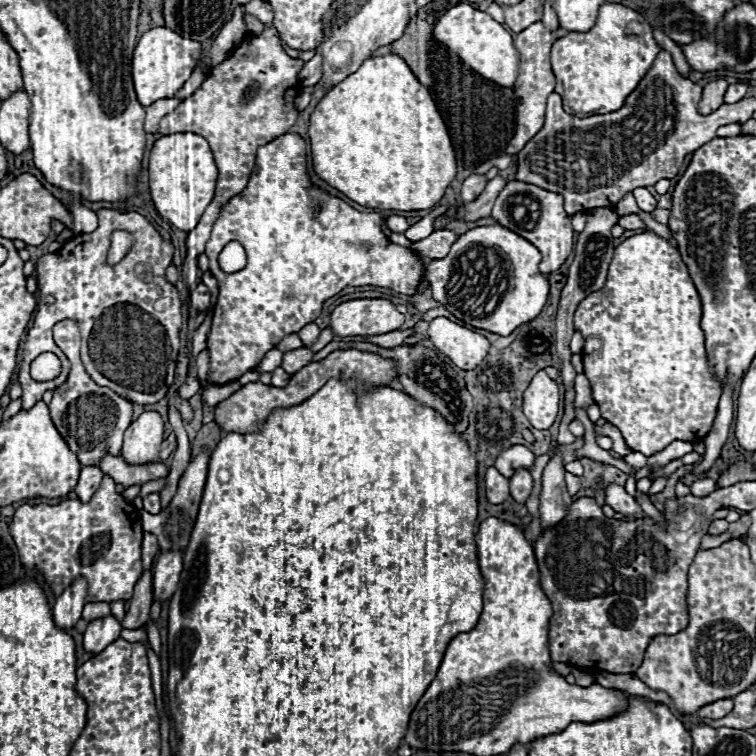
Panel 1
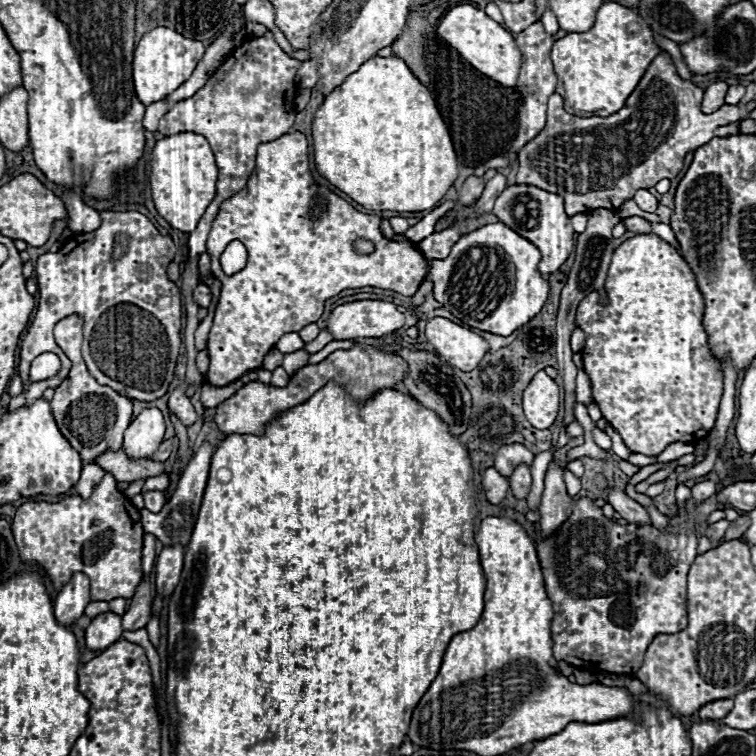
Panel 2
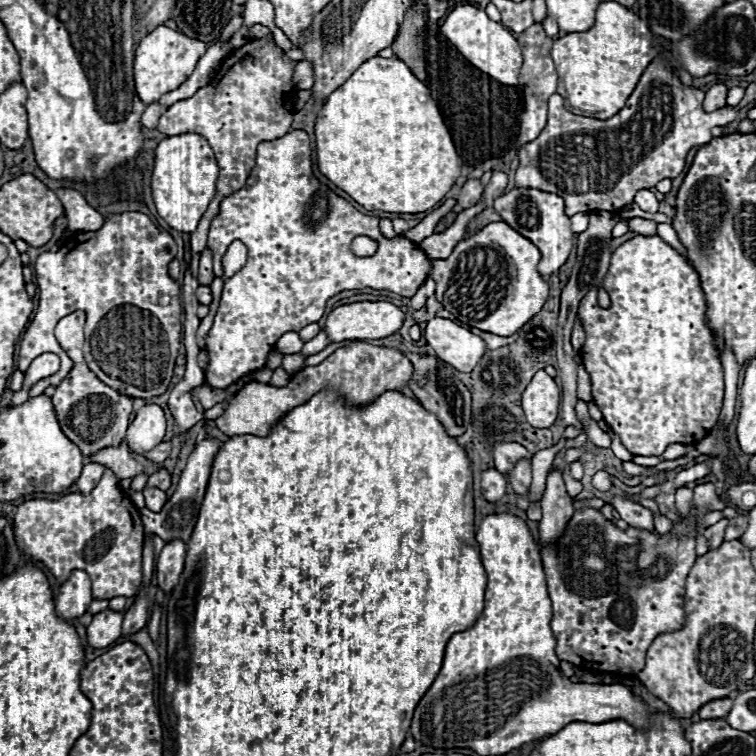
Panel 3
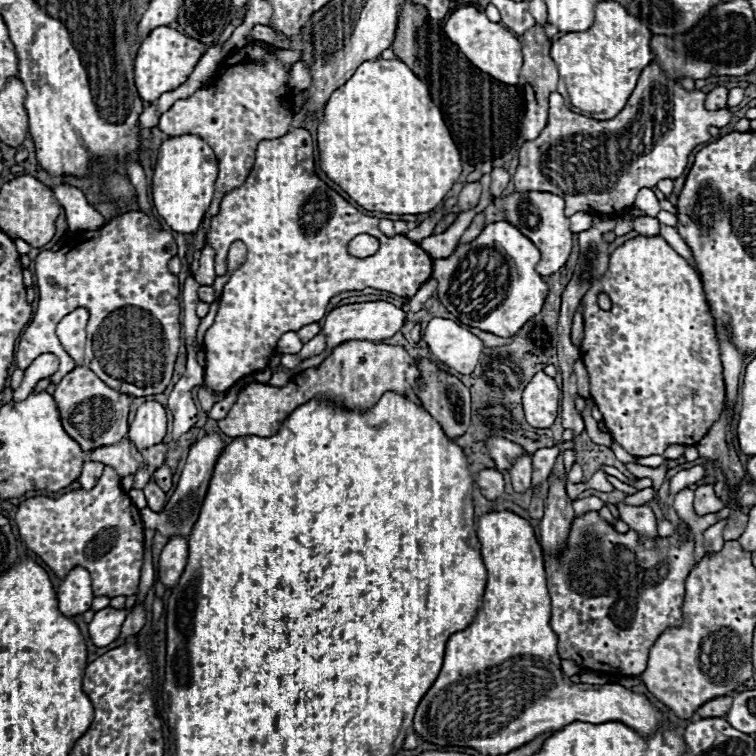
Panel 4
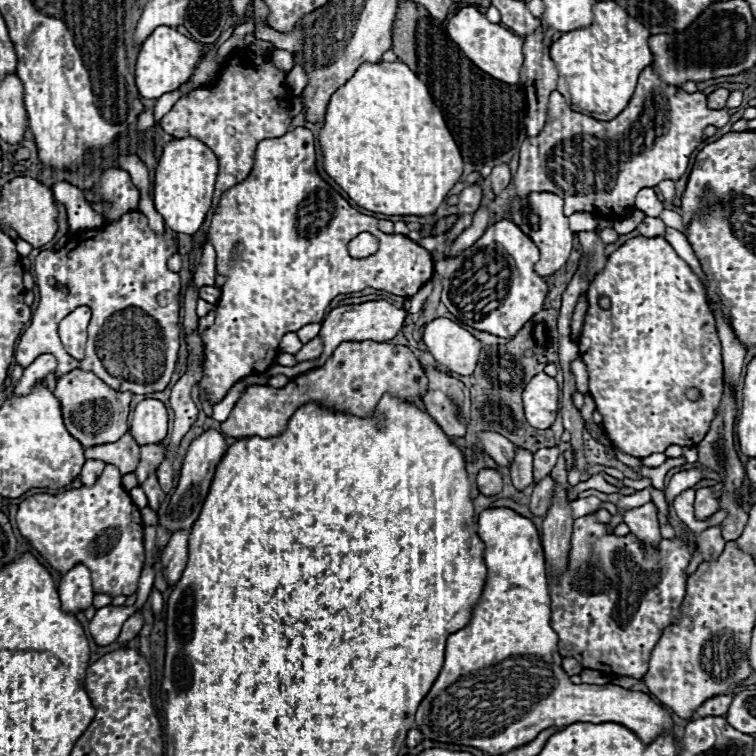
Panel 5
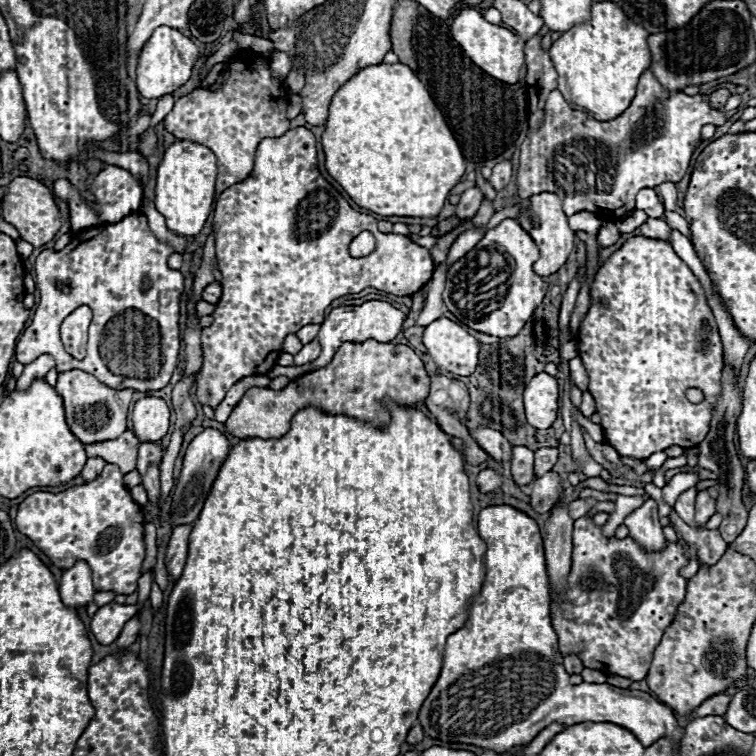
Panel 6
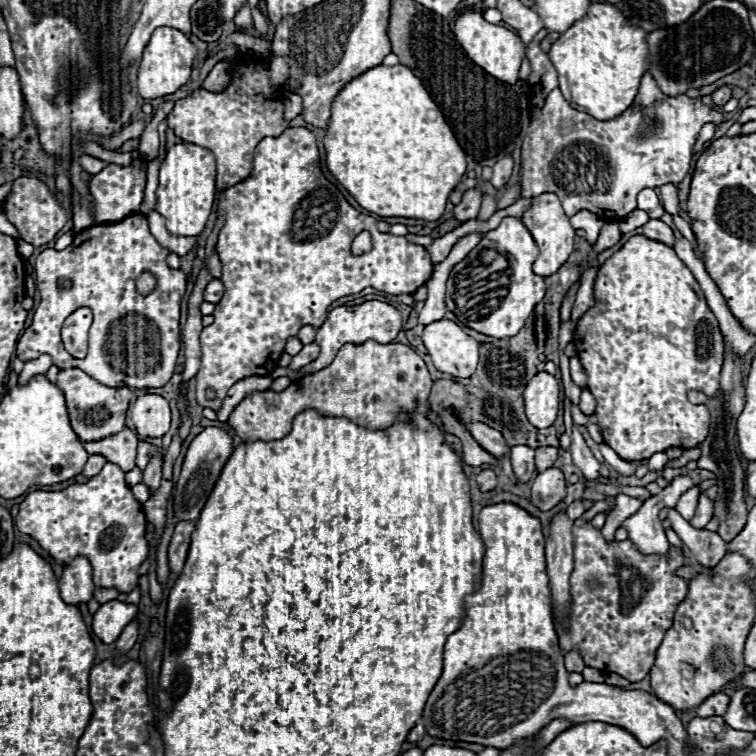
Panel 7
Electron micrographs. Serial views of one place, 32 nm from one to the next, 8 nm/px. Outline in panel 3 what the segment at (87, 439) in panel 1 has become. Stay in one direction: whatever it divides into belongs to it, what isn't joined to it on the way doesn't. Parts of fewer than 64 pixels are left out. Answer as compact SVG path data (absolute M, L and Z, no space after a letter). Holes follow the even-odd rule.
M72 312L72 316L62 318L56 324L54 334L56 334L56 340L60 340L58 344L66 350L66 354L70 358L74 358L74 368L56 386L56 394L52 396L54 412L56 412L62 432L80 448L84 458L90 458L108 446L120 446L120 442L124 440L124 432L130 424L132 398L122 396L116 390L112 390L110 386L96 380L96 376L84 364L84 358L80 356L82 344L84 344L84 312ZM68 340L80 340L80 342L70 344Z

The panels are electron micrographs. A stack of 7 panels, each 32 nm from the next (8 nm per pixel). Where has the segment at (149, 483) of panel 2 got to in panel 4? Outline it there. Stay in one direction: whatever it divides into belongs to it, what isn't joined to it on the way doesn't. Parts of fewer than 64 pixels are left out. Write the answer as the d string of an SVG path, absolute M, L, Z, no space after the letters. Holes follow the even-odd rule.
M160 466L152 478L150 478L154 484L158 484L162 490L170 490L172 488L172 472L168 466Z

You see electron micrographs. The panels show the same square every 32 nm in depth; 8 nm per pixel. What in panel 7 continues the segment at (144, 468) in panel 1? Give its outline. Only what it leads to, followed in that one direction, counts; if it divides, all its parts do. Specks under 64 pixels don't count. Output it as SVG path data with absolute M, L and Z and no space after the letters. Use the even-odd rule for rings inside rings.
M124 428L124 432L120 432L120 436L110 436L108 440L96 440L92 444L84 444L84 448L90 456L100 454L108 462L118 464L124 472L130 472L136 466L134 460L136 460L138 442L140 440L134 436L134 432Z

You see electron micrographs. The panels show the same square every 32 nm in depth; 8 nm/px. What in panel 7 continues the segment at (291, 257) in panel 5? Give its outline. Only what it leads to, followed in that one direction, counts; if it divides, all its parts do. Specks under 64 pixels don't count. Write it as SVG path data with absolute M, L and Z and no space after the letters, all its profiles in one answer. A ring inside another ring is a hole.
M288 128L284 134L276 136L276 138L264 138L256 150L254 150L254 168L250 172L250 176L234 186L230 186L228 190L224 190L218 198L218 216L224 216L224 226L220 228L220 234L218 234L218 242L216 242L216 252L218 252L218 258L222 262L222 282L224 282L224 296L222 300L216 304L216 310L214 310L214 322L210 326L206 326L202 330L202 336L200 336L200 342L202 342L202 364L200 364L200 370L196 374L196 400L200 406L204 408L212 408L212 410L218 410L222 400L226 398L226 392L230 386L234 386L236 382L240 382L242 378L248 378L248 376L266 376L270 374L276 364L278 364L278 358L280 354L284 352L284 344L290 336L296 336L298 330L306 324L312 324L312 326L320 326L324 320L326 320L326 312L328 312L328 306L346 296L346 294L356 294L356 292L362 292L364 288L376 288L376 290L382 290L382 292L388 292L388 294L414 294L422 284L426 284L432 276L432 270L434 270L434 264L430 260L430 254L424 246L418 246L418 244L412 244L408 242L404 236L394 236L394 234L382 234L378 232L376 228L376 220L372 216L366 216L366 214L360 214L358 210L354 210L346 198L336 190L334 184L330 184L322 170L320 170L320 156L318 156L318 146L316 146L316 138L314 134L308 130L308 128ZM362 230L370 230L372 234L372 240L374 240L374 248L362 256L352 256L350 252L350 244L354 240L354 236L358 236ZM212 388L216 392L216 396L210 400L206 398L206 390Z

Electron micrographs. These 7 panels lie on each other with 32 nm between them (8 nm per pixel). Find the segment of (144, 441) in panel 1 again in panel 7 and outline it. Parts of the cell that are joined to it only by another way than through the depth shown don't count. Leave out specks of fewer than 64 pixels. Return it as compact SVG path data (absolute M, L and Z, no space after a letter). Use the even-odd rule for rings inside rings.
M140 396L132 406L132 422L140 438L162 438L170 428L170 406L162 396Z

